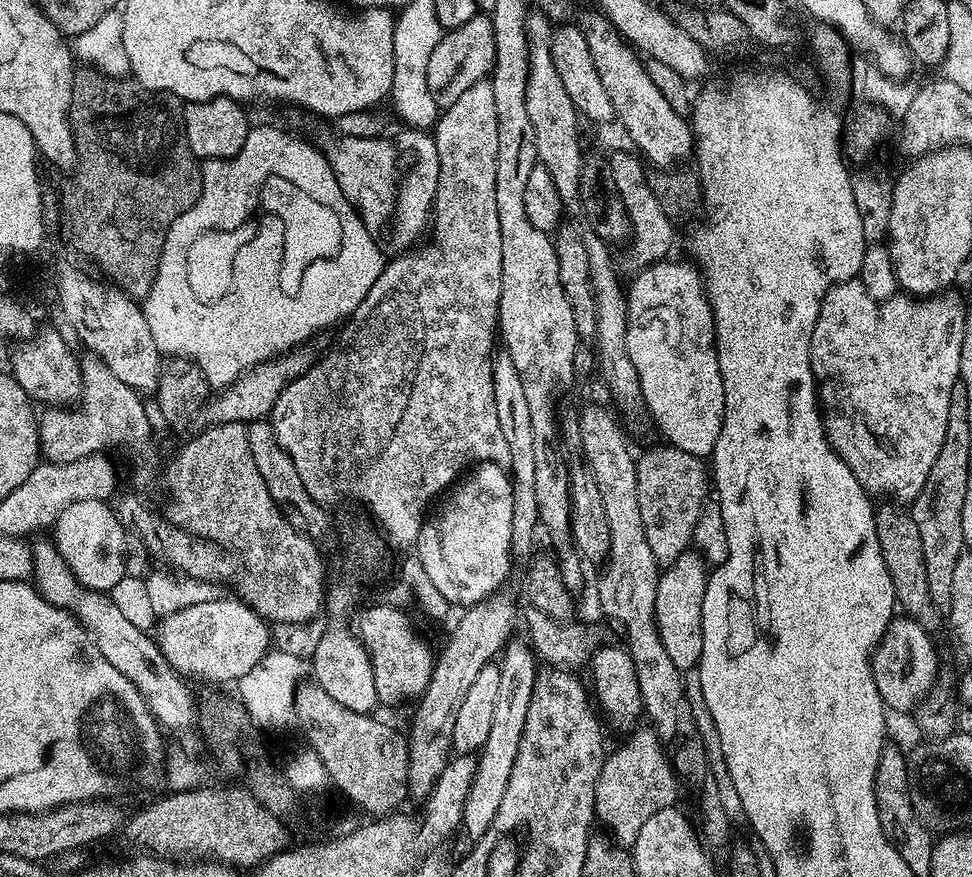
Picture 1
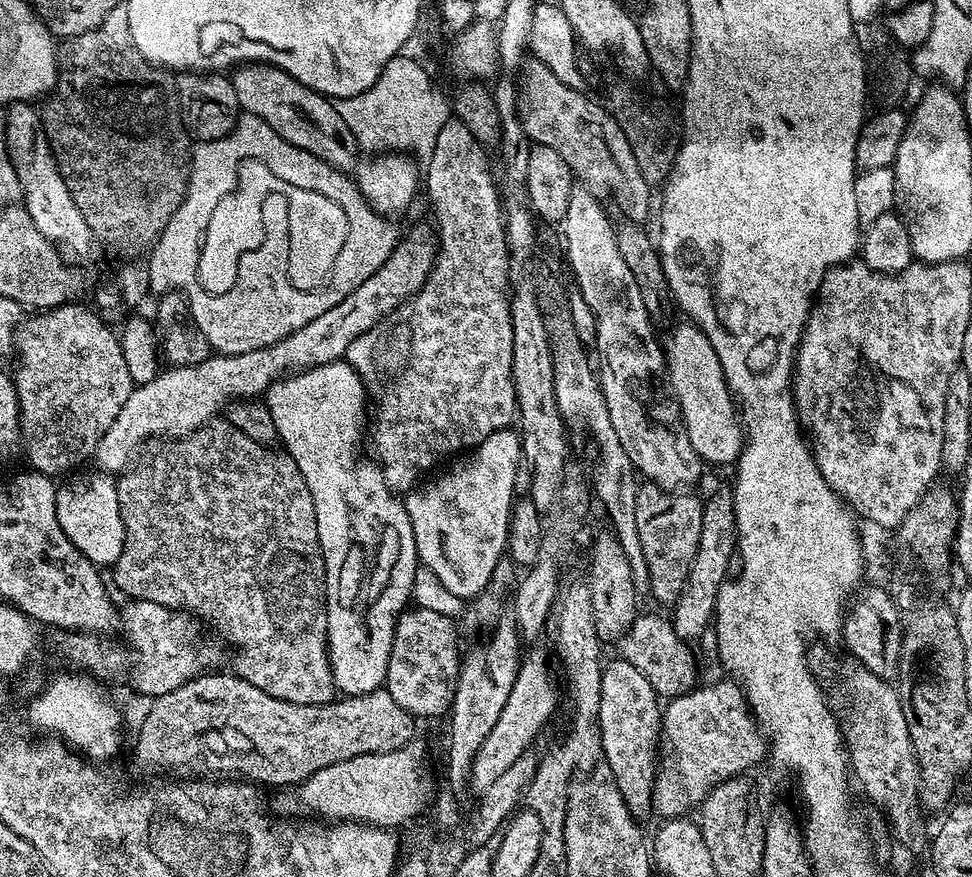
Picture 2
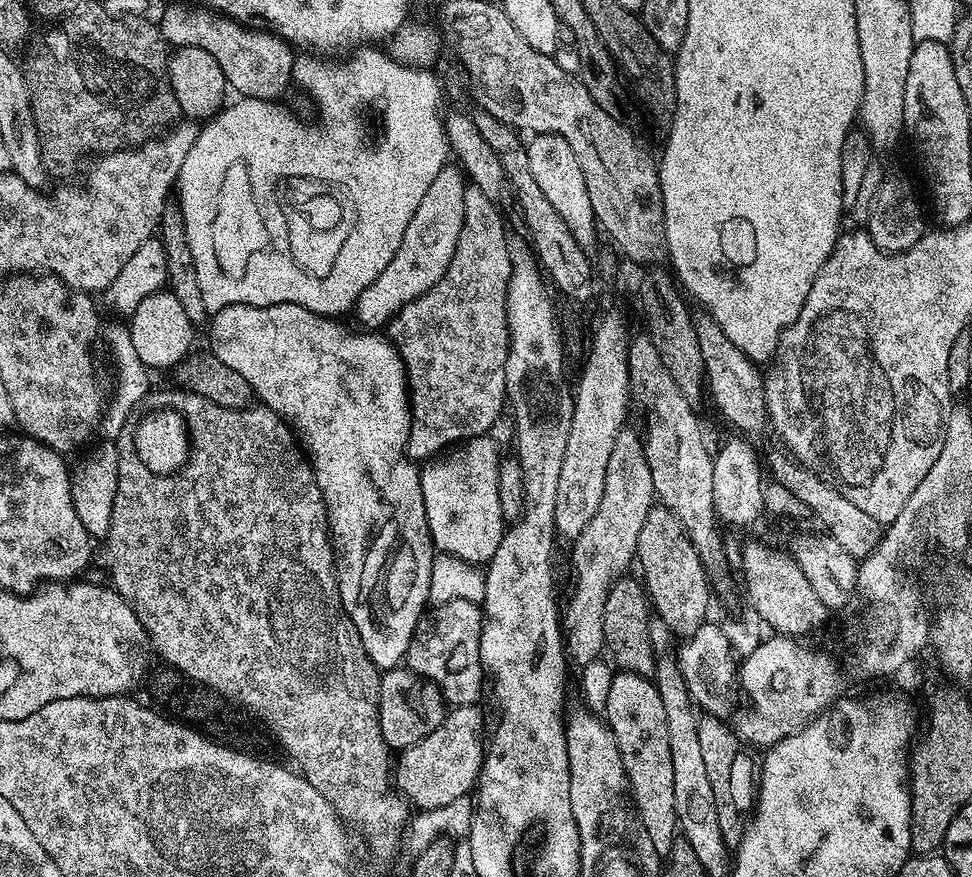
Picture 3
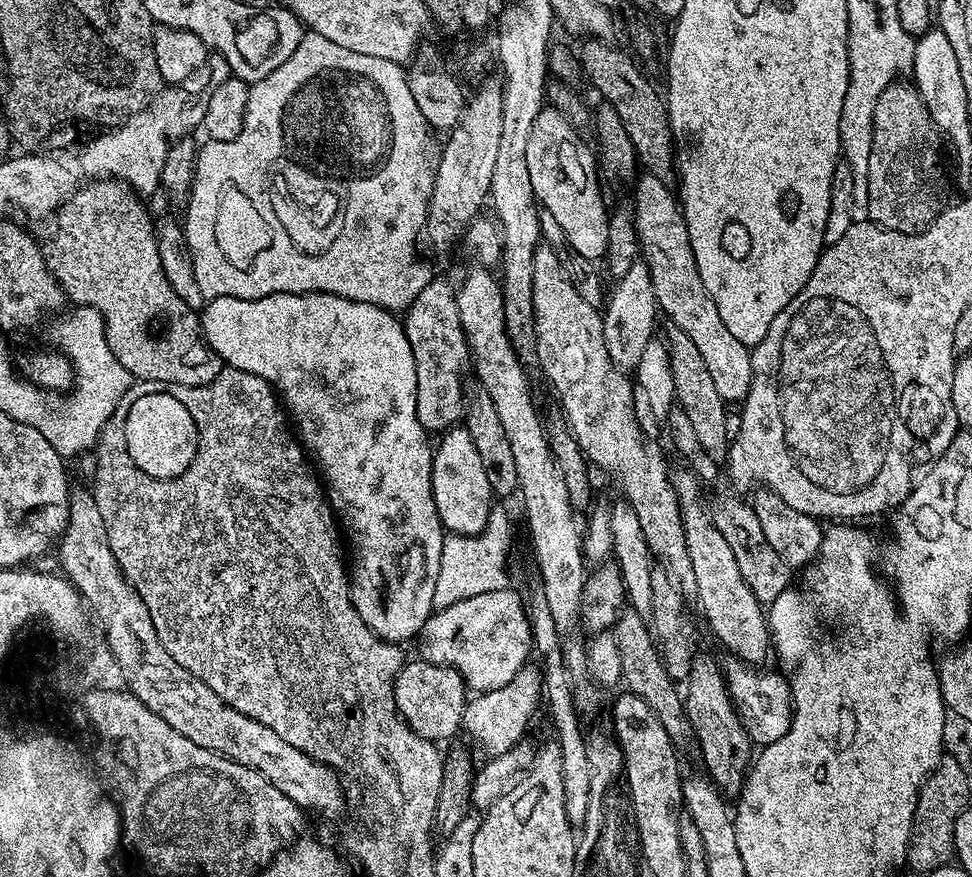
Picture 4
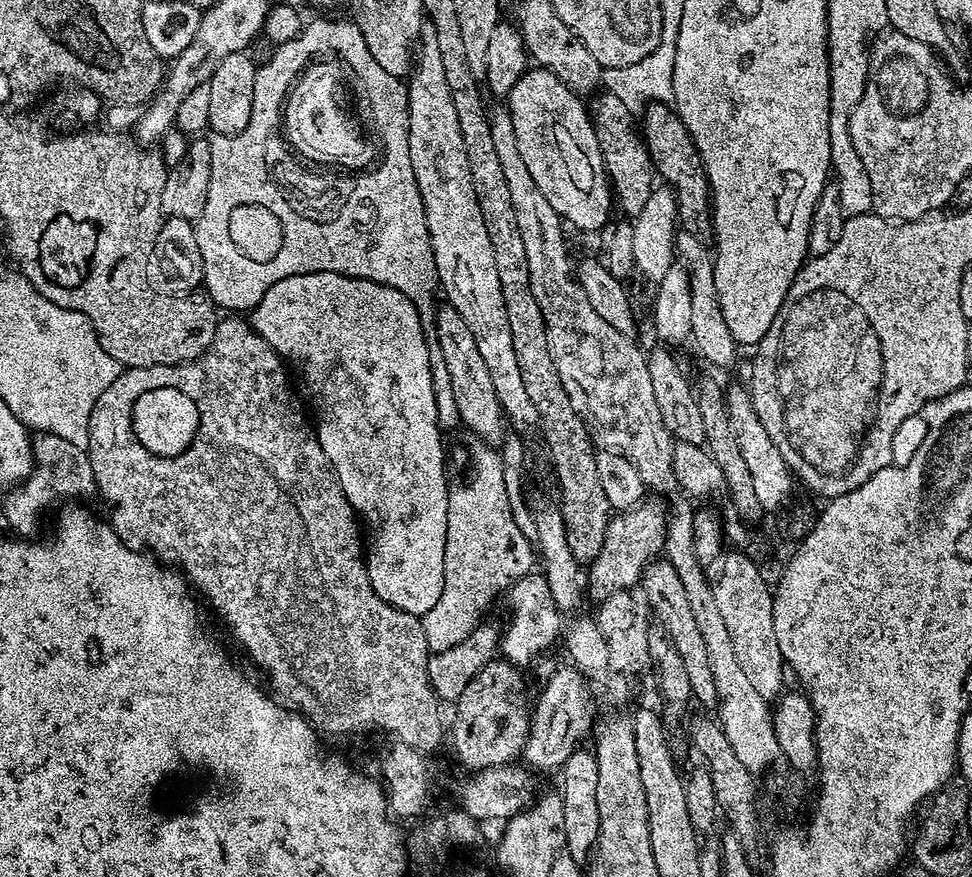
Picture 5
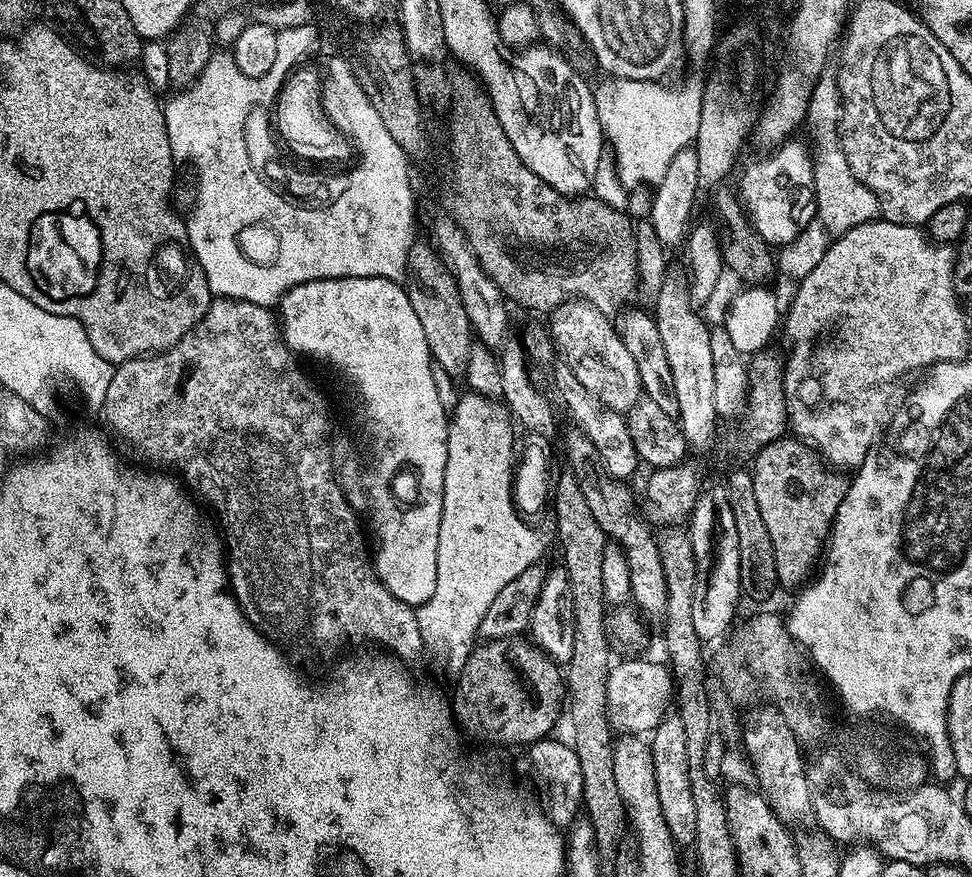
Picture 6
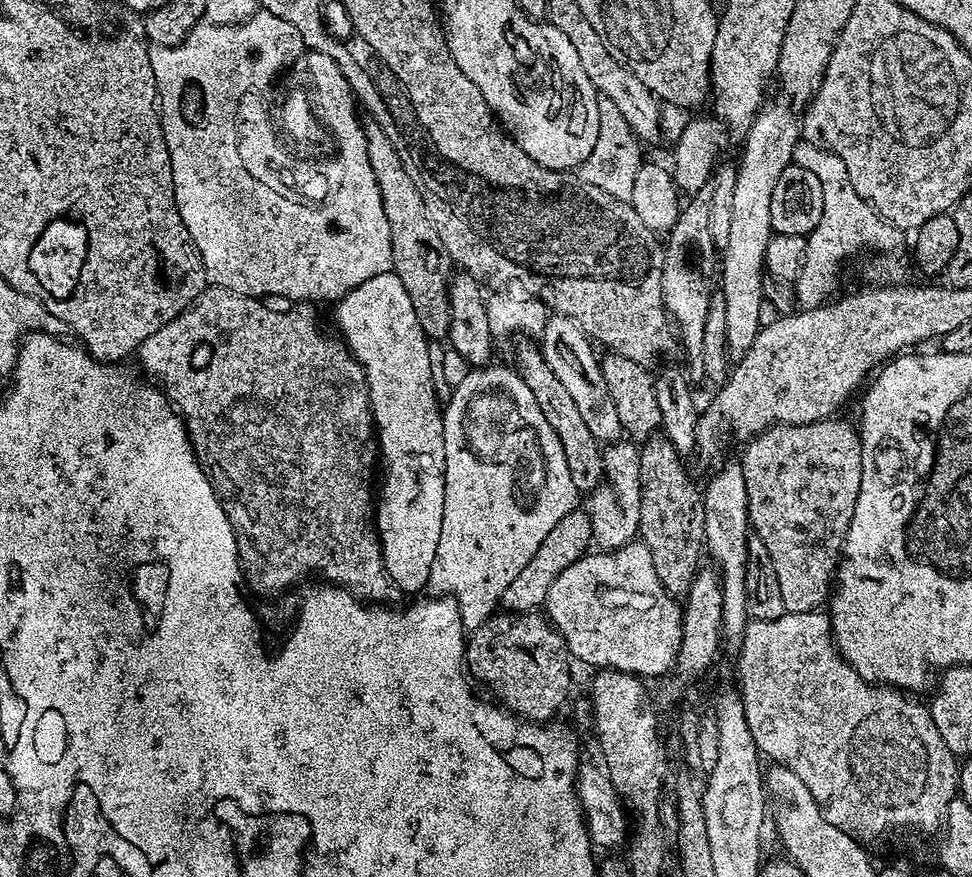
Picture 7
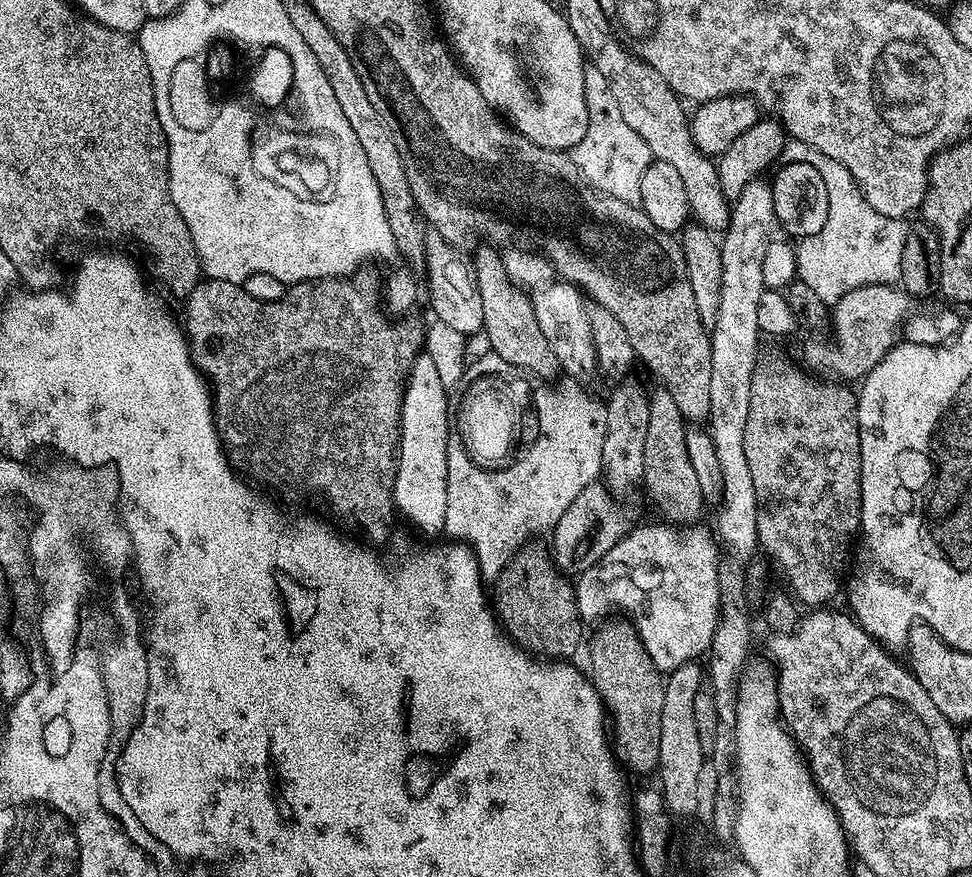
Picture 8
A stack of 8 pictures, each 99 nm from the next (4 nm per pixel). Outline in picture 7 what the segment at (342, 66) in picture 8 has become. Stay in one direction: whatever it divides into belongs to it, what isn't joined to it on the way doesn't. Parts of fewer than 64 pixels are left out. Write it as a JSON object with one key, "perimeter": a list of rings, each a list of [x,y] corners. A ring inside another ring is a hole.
{"perimeter":[[[368,118],[362,125],[367,140],[370,166],[374,170],[381,191],[382,207],[386,210],[386,222],[390,222],[392,271],[402,282],[402,287],[410,298],[410,306],[414,306],[414,314],[418,314],[418,322],[424,335],[432,342],[447,341],[449,328],[454,323],[453,315],[449,311],[453,260],[448,257],[448,251],[442,246],[438,230],[434,230],[434,222],[428,216],[426,206],[422,202],[422,194],[418,194],[410,174],[406,174],[390,138],[386,138],[380,123]]]}

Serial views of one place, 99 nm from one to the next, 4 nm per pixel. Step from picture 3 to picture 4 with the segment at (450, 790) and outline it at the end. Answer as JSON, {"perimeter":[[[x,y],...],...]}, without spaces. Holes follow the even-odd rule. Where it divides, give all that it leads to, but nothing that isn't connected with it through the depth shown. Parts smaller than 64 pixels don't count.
{"perimeter":[[[525,666],[522,670],[518,670],[518,674],[514,674],[514,678],[510,678],[510,682],[506,682],[506,686],[498,686],[498,690],[490,690],[489,692],[481,692],[473,695],[467,701],[464,708],[464,717],[462,728],[468,731],[468,736],[485,752],[484,756],[491,758],[500,754],[505,754],[519,742],[525,739],[524,731],[528,728],[528,722],[532,718],[536,707],[542,704],[542,693],[545,691],[545,673],[539,667]]]}

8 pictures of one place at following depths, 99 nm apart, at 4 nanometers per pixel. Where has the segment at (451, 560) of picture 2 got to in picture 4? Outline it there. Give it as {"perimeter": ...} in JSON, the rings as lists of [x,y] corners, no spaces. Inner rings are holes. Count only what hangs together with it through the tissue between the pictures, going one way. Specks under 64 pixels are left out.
{"perimeter":[[[467,427],[447,429],[439,440],[440,445],[437,443],[432,453],[432,489],[440,521],[449,533],[476,536],[488,525],[488,515],[494,507],[494,493],[486,480],[486,466],[482,466],[478,446],[474,446],[474,438],[470,438]]]}

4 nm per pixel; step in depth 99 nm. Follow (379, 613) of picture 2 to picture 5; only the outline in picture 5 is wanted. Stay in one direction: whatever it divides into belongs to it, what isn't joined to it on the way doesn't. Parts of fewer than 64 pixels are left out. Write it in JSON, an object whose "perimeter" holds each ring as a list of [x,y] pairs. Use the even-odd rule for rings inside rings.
{"perimeter":[[[311,272],[282,278],[282,282],[274,282],[274,286],[270,286],[266,294],[262,294],[262,302],[258,302],[250,312],[252,328],[279,354],[281,360],[291,365],[294,372],[296,367],[296,372],[312,399],[312,408],[316,411],[317,420],[314,428],[316,440],[326,454],[332,473],[336,475],[336,481],[342,486],[342,494],[348,496],[353,509],[358,510],[359,519],[366,525],[366,563],[372,588],[382,602],[417,618],[422,618],[427,612],[434,610],[434,602],[442,598],[450,491],[448,476],[444,473],[444,440],[440,437],[440,424],[436,421],[436,388],[432,385],[432,360],[428,357],[430,344],[429,341],[428,344],[424,341],[424,328],[420,325],[420,320],[421,313],[416,311],[415,304],[410,298],[406,298],[406,294],[373,280],[359,280],[337,272]]]}

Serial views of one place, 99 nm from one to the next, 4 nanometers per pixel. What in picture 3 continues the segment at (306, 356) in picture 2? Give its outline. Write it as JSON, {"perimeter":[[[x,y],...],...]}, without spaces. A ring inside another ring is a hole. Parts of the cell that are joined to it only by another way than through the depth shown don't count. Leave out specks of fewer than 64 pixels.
{"perimeter":[[[447,164],[438,172],[406,226],[402,243],[390,260],[390,265],[359,295],[353,305],[353,313],[356,312],[363,329],[383,329],[401,309],[426,290],[432,289],[444,276],[453,260],[458,238],[461,237],[466,188],[465,175],[457,165]]]}

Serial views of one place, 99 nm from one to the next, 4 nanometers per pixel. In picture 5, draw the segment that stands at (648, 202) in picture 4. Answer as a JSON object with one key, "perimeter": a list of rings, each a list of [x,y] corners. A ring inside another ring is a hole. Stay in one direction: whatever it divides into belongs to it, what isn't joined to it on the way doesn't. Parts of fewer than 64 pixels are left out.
{"perimeter":[[[681,231],[675,239],[675,255],[679,263],[687,269],[689,294],[691,299],[691,343],[716,368],[728,368],[736,360],[738,345],[726,326],[716,285],[716,266],[709,246],[703,245],[693,235]]]}

